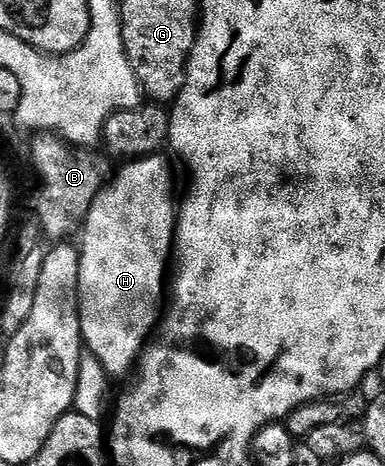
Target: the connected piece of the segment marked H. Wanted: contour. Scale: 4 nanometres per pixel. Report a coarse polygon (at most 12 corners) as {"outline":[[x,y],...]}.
{"outline":[[164,156],[129,161],[79,235],[80,337],[137,365],[178,213]]}

